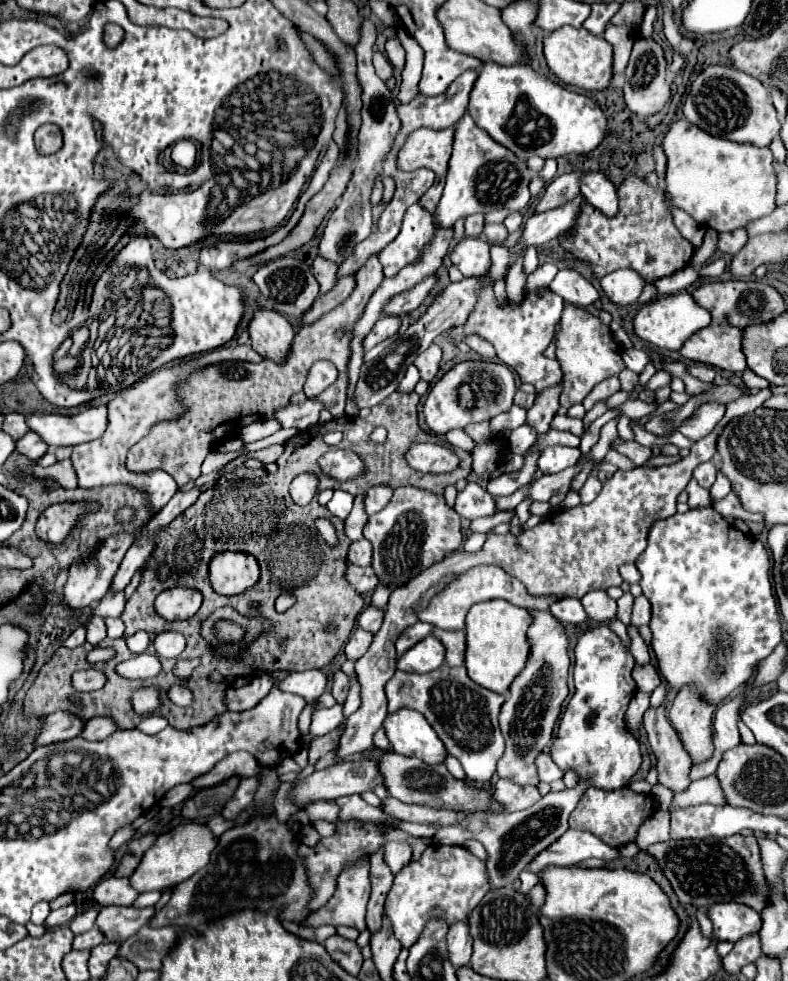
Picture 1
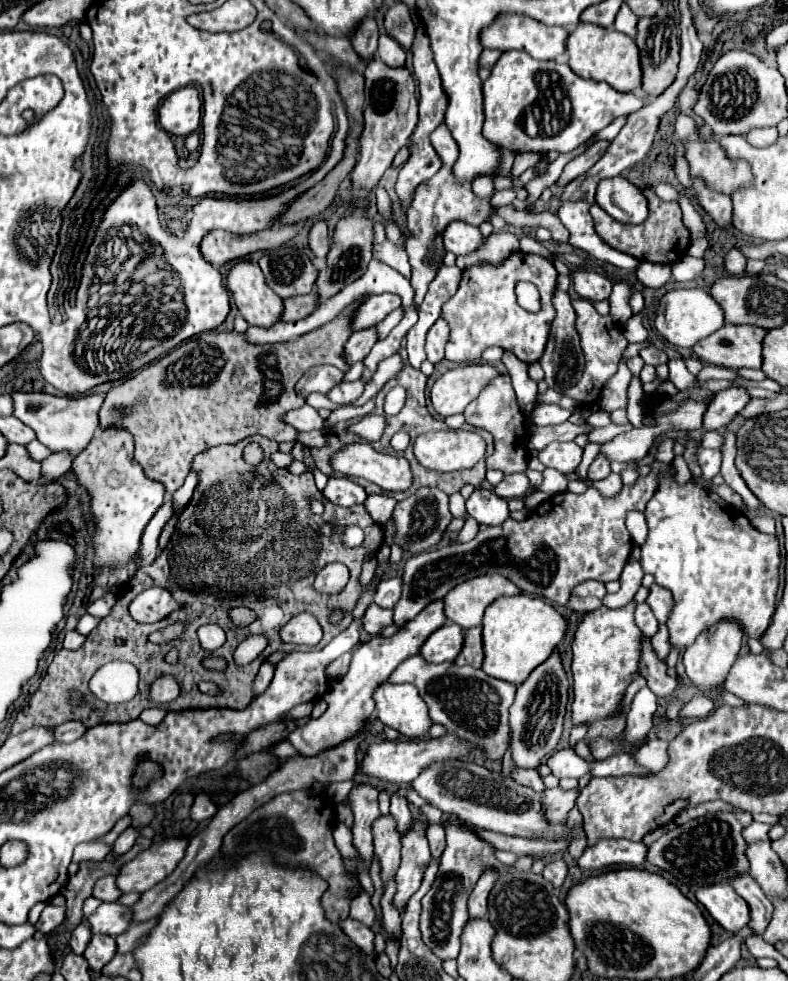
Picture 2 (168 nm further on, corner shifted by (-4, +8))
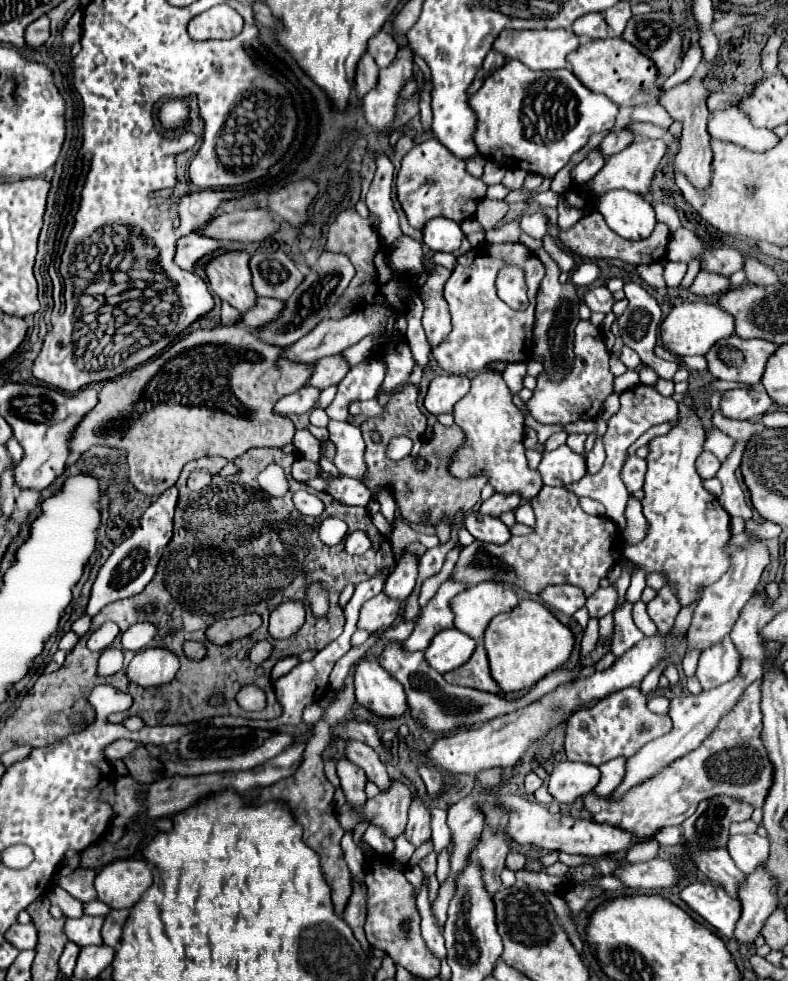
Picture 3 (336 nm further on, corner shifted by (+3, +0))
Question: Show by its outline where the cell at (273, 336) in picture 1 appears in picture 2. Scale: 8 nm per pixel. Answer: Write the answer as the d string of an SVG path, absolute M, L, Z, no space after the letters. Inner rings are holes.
M240 261L228 273L228 289L240 315L258 327L272 327L282 319L284 301L266 285L258 265Z

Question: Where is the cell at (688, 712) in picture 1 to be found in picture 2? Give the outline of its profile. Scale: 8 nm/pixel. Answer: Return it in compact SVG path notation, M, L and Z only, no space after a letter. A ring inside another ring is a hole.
M722 623L722 627L718 627L718 631L710 631L710 635L702 635L702 639L698 639L698 643L690 645L684 651L682 657L684 657L684 667L686 667L688 679L694 683L694 687L700 693L720 689L724 685L724 679L726 679L730 667L734 665L740 649L742 649L742 631L738 631L738 627L730 627L730 623Z

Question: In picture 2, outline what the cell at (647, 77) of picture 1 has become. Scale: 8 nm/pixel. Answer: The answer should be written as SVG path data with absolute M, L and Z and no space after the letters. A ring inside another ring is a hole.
M642 17L638 21L638 35L636 35L634 41L636 41L638 51L640 51L642 89L648 95L658 97L676 79L676 71L678 71L678 63L680 63L680 55L678 55L678 25L670 17L664 17L664 19Z

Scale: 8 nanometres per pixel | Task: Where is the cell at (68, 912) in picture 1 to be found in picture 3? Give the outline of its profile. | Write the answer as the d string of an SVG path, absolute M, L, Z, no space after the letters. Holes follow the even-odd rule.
M15 923L7 933L5 933L5 939L19 951L23 949L33 949L35 943L37 943L37 931L35 931L35 925L29 923L29 925L19 925Z

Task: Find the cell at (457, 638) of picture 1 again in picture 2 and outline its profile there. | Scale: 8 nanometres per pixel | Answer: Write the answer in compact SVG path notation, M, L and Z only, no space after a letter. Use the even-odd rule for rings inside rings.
M472 627L464 631L464 645L454 663L472 665L472 667L482 665L482 635L480 633L482 633L480 627Z

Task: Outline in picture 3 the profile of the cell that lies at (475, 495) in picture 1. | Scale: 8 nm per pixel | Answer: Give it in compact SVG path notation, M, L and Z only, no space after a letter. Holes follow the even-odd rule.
M469 513L465 517L465 525L469 529L469 533L477 539L477 541L485 541L485 543L497 543L503 545L511 539L511 531L509 527L495 517L489 515L477 515L477 513Z

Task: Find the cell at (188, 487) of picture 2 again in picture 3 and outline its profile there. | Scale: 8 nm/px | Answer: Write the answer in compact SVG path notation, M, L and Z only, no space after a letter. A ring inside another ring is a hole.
M171 487L169 491L159 495L155 503L149 505L149 509L143 513L143 517L139 521L139 527L113 549L109 559L101 565L99 575L93 583L91 599L87 605L87 615L93 617L105 605L109 605L113 601L119 601L119 599L125 599L131 595L139 595L145 589L145 585L153 579L153 575L157 571L157 563L163 555L163 549L167 547L167 543L171 541L171 535L173 535L175 505L177 505L177 487Z

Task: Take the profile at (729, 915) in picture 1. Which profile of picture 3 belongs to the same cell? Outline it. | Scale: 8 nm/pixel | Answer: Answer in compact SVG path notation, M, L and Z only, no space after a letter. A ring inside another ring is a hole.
M691 883L679 897L701 915L709 925L713 925L723 937L733 937L735 925L741 917L741 903L733 899L721 885L715 883Z

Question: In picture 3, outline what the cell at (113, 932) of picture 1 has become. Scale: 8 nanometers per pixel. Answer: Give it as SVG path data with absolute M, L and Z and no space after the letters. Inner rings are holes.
M83 915L79 919L67 919L63 931L67 939L77 943L79 947L101 945L101 925L103 925L103 917Z

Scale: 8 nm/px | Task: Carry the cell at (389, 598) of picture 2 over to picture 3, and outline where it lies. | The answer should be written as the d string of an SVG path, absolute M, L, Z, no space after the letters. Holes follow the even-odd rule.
M405 549L401 559L397 561L395 571L387 577L385 581L385 589L387 595L391 595L393 599L407 599L411 595L411 591L415 589L417 583L417 575L419 575L419 557L415 555L415 551Z

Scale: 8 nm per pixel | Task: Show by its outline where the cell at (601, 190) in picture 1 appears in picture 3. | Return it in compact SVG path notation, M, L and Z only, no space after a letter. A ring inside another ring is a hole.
M609 191L595 201L595 207L607 225L623 239L647 239L657 225L653 207L631 191Z

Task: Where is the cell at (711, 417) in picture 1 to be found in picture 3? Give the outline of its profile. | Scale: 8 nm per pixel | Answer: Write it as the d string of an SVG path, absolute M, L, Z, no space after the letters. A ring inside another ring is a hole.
M731 389L721 397L719 411L731 419L757 419L771 409L771 397L761 389Z

